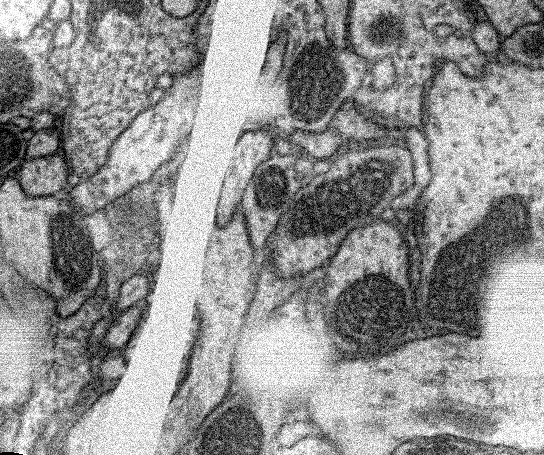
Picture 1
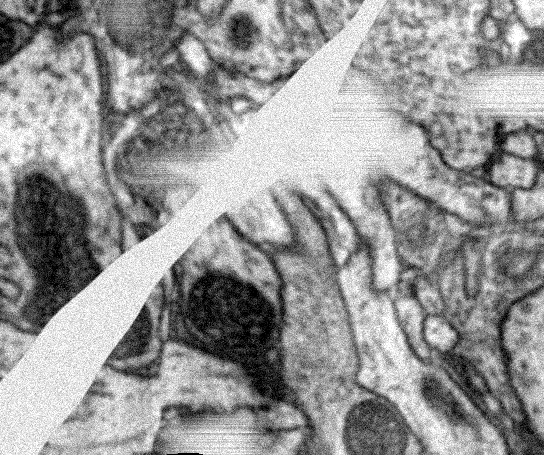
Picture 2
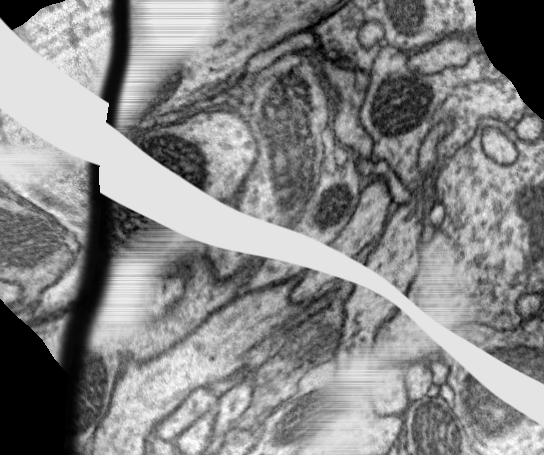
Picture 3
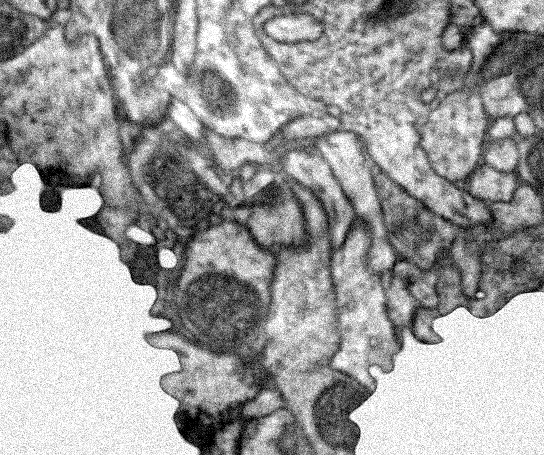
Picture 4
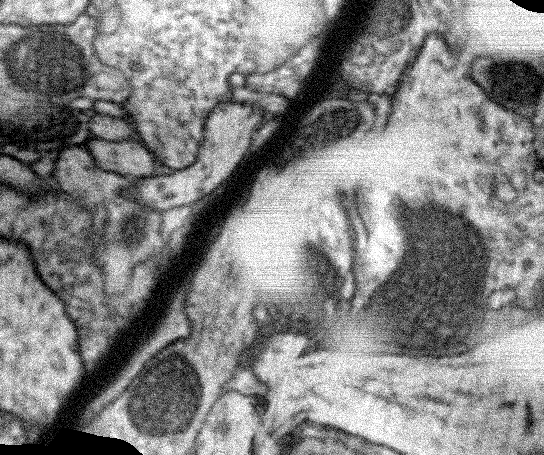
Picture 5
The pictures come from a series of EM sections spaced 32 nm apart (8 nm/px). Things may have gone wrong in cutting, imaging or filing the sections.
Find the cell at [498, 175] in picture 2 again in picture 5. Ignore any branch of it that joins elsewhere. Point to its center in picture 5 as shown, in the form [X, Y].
[131, 160]

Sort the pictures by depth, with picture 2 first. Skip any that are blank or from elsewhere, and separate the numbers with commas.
2, 4, 5, 3, 1

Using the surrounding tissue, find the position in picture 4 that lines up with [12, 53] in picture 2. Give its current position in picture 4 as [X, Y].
[27, 46]

